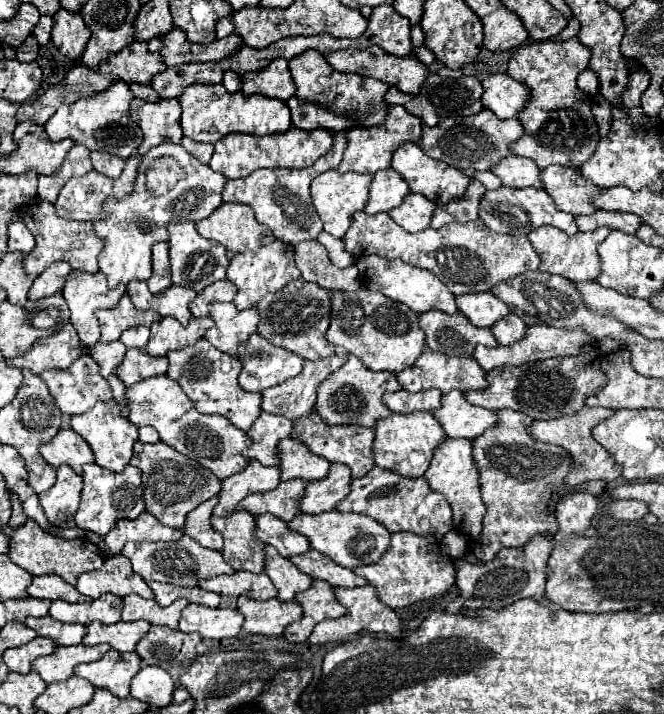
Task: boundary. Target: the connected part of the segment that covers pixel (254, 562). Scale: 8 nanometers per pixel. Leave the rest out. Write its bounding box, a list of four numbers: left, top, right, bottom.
[211,511,265,571]

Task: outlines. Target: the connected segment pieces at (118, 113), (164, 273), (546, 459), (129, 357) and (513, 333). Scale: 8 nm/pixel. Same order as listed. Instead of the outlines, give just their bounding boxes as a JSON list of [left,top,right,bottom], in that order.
[[45,81,143,159],[147,245,171,293],[473,409,607,561],[117,349,167,387],[491,313,527,345]]

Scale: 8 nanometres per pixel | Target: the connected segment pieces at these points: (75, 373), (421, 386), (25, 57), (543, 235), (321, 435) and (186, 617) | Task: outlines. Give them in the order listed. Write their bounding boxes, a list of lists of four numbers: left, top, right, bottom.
[[39,355,111,415],[397,347,487,393],[17,35,39,63],[529,227,611,283],[291,411,373,479],[179,605,245,639]]

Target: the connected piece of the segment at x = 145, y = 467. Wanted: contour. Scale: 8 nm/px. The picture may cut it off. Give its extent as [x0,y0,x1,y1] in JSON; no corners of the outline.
[131,441,221,529]

